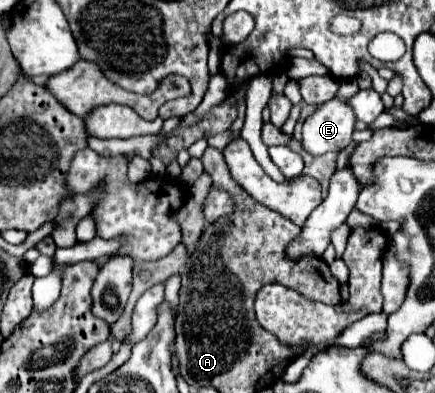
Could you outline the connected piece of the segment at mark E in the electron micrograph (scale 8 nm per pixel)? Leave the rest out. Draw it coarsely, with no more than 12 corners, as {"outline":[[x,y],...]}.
{"outline":[[333,97],[303,123],[303,147],[321,155],[353,141],[355,113]]}

